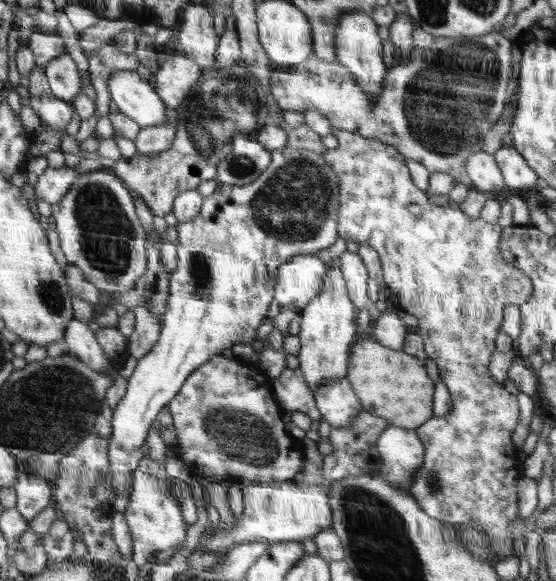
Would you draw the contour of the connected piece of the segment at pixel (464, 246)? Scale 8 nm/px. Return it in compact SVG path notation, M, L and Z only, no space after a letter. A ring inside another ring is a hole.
M336 129L334 135L338 140L339 146L335 149L328 149L328 151L325 151L321 156L327 161L327 164L330 164L330 167L338 176L340 188L340 205L337 217L338 236L346 240L353 240L353 242L357 243L366 242L377 251L382 265L384 282L387 284L389 292L391 292L391 301L399 310L405 311L407 314L417 318L417 322L419 323L418 334L423 340L425 354L437 364L440 379L445 383L445 388L447 388L453 400L453 408L449 414L439 418L432 417L428 420L427 424L418 426L415 429L415 432L418 434L424 446L424 461L414 472L412 483L408 486L408 492L410 492L412 497L417 501L417 504L429 516L437 518L437 520L441 520L444 523L451 523L456 528L459 528L460 524L471 524L471 522L479 524L487 533L489 546L491 546L491 550L494 552L497 562L509 558L509 556L514 556L516 548L513 544L510 524L520 516L516 486L517 481L524 475L523 463L518 457L521 449L517 448L511 441L511 434L513 434L513 431L520 423L518 399L513 394L509 394L509 392L504 389L503 384L498 383L492 377L492 374L489 372L489 365L490 358L495 351L495 340L503 323L503 309L505 309L507 304L517 304L517 306L521 306L521 304L528 302L529 296L533 294L533 284L529 281L529 277L527 277L525 273L509 265L509 263L501 258L499 244L501 233L503 233L504 230L502 226L499 226L497 223L485 222L481 218L471 218L461 209L451 208L449 205L443 207L429 202L428 194L424 190L417 188L410 179L406 158L394 146L389 146L375 139L363 138L362 136L341 129ZM409 206L422 206L423 212L419 215L413 215L413 213L409 211Z

